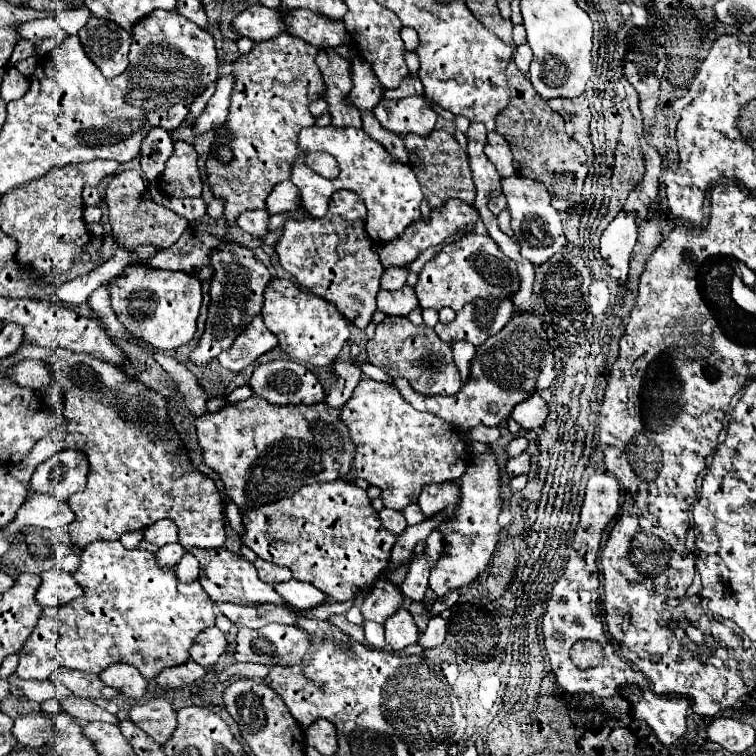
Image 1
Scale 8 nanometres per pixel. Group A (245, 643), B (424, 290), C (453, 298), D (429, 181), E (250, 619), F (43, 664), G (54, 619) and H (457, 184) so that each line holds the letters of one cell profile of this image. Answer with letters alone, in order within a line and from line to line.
A
B C
D H
E
F G

